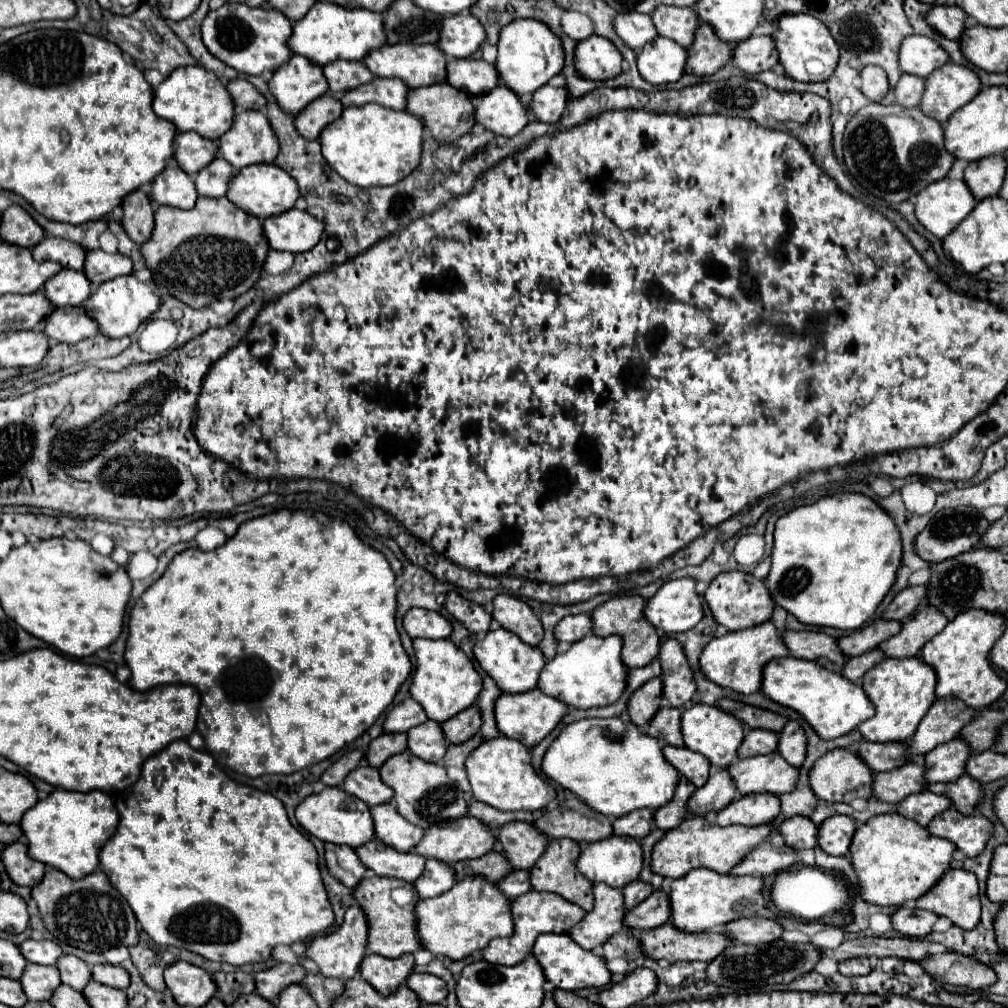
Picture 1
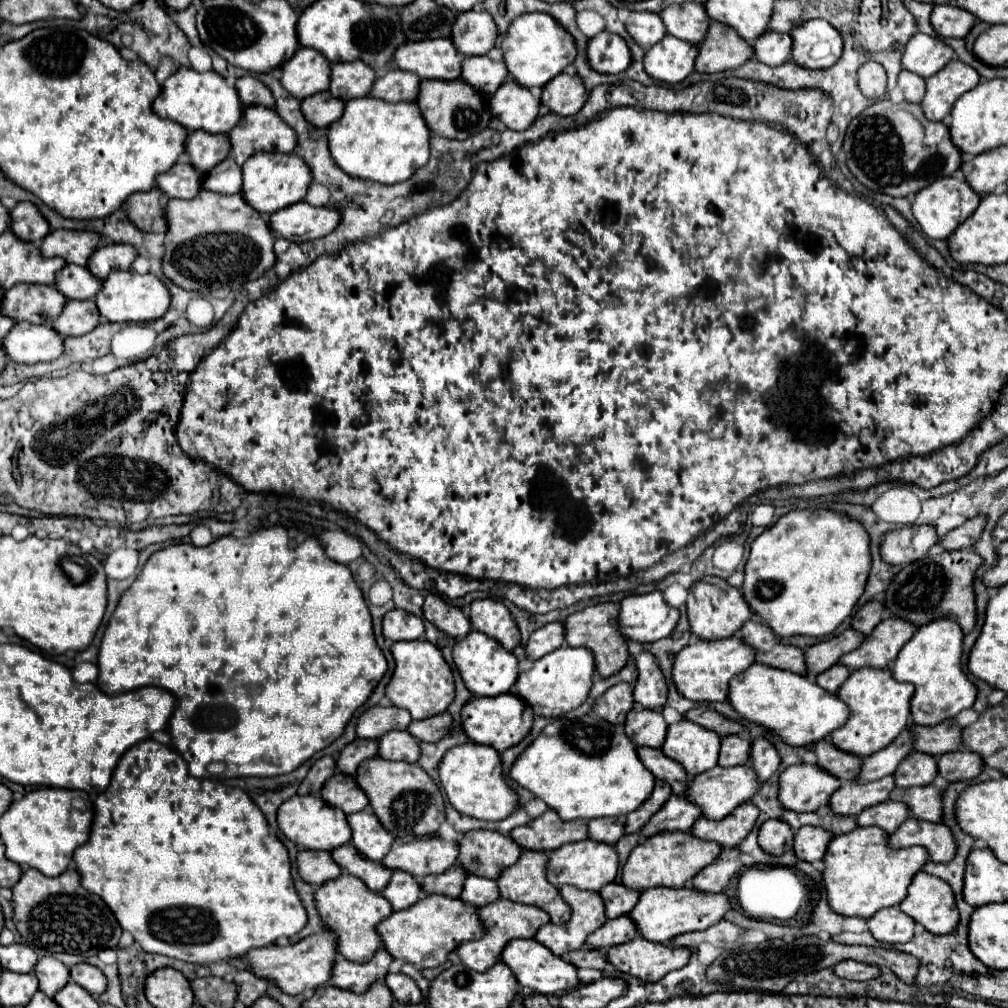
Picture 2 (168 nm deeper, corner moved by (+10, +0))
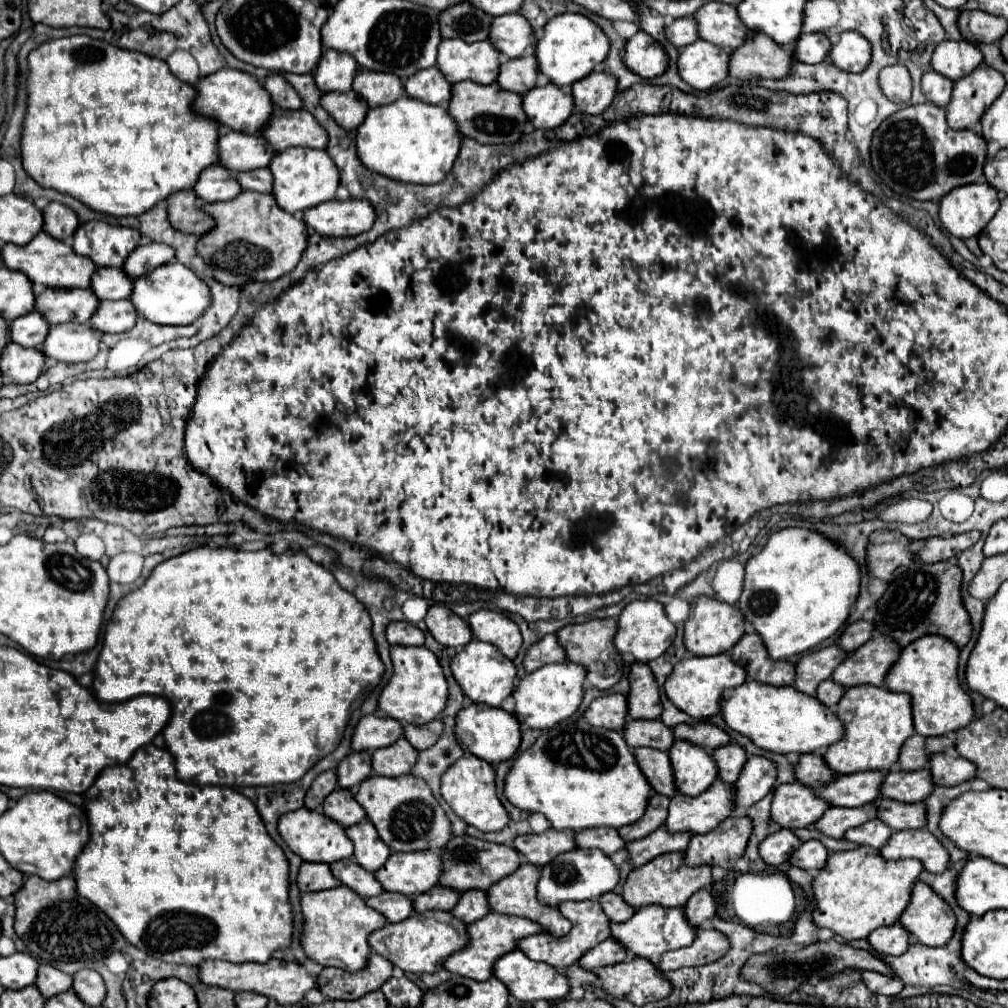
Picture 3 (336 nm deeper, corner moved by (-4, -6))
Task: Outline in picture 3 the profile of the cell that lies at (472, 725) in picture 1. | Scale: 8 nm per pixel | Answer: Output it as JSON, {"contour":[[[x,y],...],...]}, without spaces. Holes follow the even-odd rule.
{"contour":[[[434,720],[434,722],[426,722],[422,726],[414,726],[414,724],[406,724],[404,726],[404,738],[408,742],[412,742],[412,746],[416,750],[426,750],[428,746],[432,746],[438,736],[442,732],[442,722],[440,720]]]}

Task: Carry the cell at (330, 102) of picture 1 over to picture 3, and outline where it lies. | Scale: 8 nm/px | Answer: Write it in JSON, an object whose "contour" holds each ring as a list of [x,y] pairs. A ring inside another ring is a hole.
{"contour":[[[330,92],[322,96],[322,106],[328,110],[328,114],[344,128],[344,130],[356,130],[366,114],[368,104],[362,96],[350,92]]]}

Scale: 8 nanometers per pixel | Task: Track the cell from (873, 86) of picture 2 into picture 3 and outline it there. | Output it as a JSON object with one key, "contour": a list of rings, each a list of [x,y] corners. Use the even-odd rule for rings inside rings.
{"contour":[[[896,64],[880,72],[880,88],[892,102],[910,102],[912,96],[912,78],[910,72]]]}

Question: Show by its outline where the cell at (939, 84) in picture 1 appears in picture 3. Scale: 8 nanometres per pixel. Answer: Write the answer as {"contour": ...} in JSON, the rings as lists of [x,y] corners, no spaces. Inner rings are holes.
{"contour":[[[986,66],[954,82],[952,100],[946,108],[950,128],[974,128],[990,104],[1002,94],[1006,86],[1004,76]]]}

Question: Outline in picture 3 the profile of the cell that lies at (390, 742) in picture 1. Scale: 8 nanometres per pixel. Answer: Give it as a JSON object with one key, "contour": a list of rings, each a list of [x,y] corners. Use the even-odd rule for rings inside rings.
{"contour":[[[352,752],[348,754],[336,768],[338,786],[344,790],[356,788],[362,780],[370,776],[370,754],[368,752]]]}

